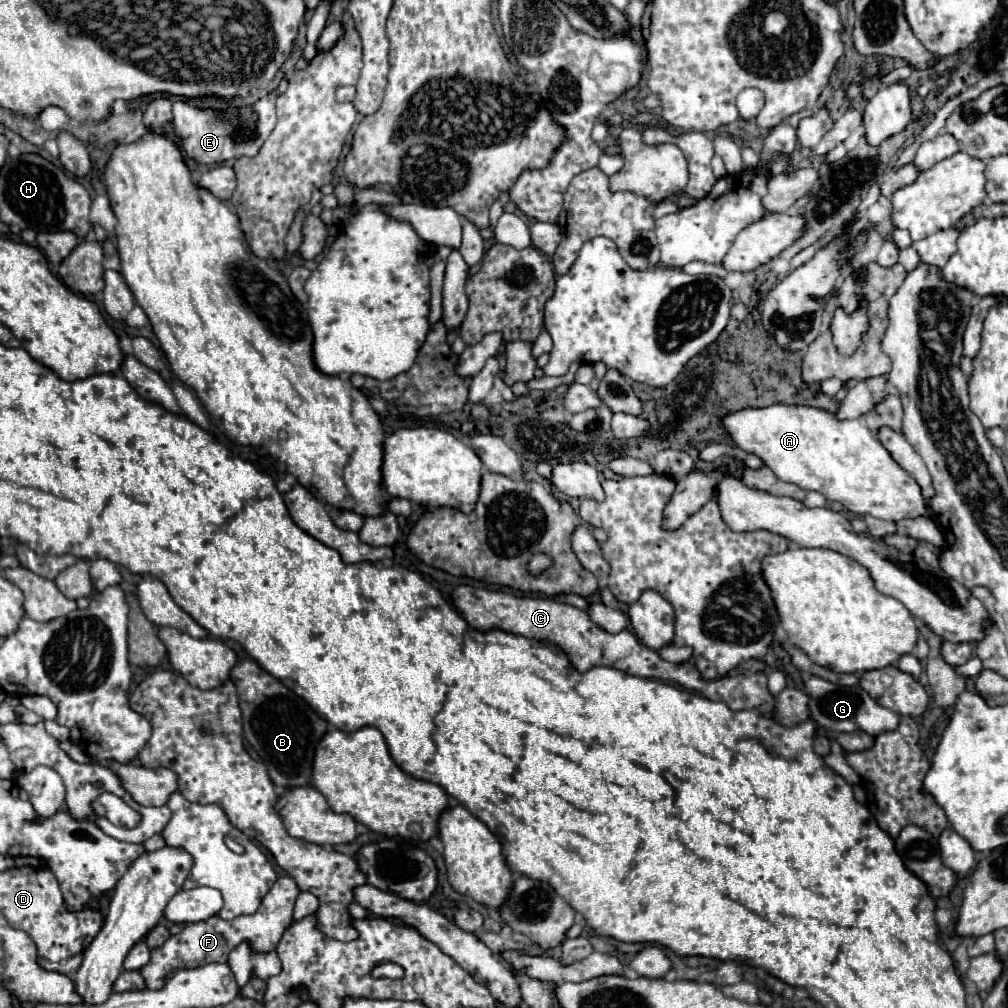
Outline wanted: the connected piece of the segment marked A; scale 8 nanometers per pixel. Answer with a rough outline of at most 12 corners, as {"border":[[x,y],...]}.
{"border":[[726,415],[778,479],[894,523],[928,513],[864,419]]}

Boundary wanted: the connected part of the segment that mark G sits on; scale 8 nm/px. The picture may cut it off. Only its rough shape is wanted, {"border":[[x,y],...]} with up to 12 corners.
{"border":[[808,677],[810,713],[834,733],[876,737],[900,715],[860,685]]}

